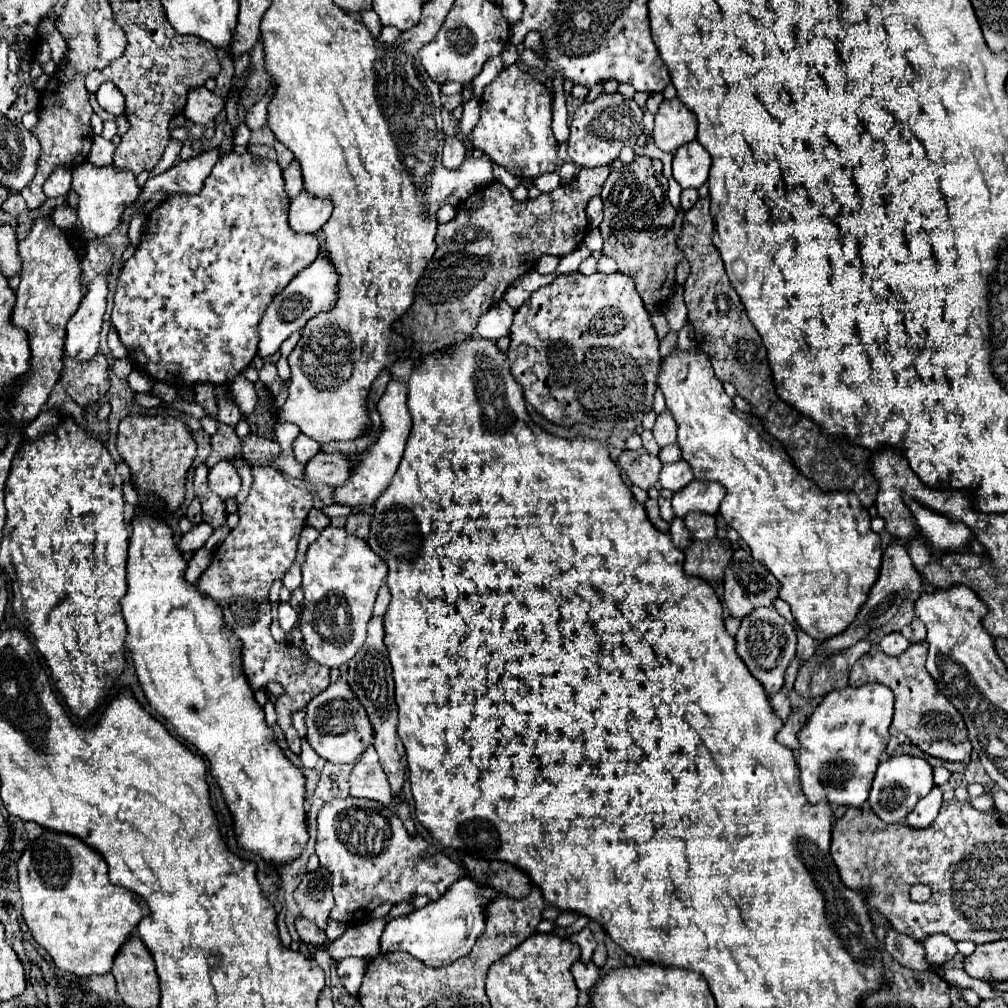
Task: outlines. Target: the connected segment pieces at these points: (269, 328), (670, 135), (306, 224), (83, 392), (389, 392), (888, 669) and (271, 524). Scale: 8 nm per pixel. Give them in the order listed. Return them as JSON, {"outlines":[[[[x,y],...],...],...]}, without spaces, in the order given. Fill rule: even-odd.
{"outlines":[[[[320,255],[310,267],[300,271],[296,279],[286,287],[284,293],[276,295],[276,299],[266,309],[262,321],[260,321],[260,343],[258,343],[258,355],[262,359],[272,357],[280,345],[294,333],[300,331],[312,317],[324,311],[332,311],[338,301],[338,271],[332,265],[332,261],[324,255]]],[[[680,99],[662,101],[656,113],[654,141],[658,149],[674,153],[678,147],[696,139],[696,115],[682,105]]],[[[306,189],[290,203],[290,227],[296,233],[318,233],[332,213],[332,201],[318,199]]],[[[98,351],[98,355],[94,355],[94,359],[86,363],[78,363],[76,359],[66,357],[60,383],[66,387],[68,395],[78,405],[86,407],[92,399],[98,401],[110,387],[108,373],[110,373],[110,363],[102,355],[102,351]],[[90,385],[96,385],[96,387],[90,387]]],[[[392,379],[388,383],[382,399],[378,401],[378,411],[382,415],[382,425],[384,425],[382,433],[368,451],[352,455],[352,463],[354,463],[352,475],[350,475],[348,483],[344,483],[342,487],[336,487],[336,491],[334,491],[334,497],[338,503],[368,509],[374,505],[374,501],[382,495],[382,491],[392,481],[392,477],[398,469],[398,463],[402,459],[404,445],[406,445],[406,439],[410,435],[410,425],[412,425],[412,419],[410,419],[410,413],[406,407],[406,393],[408,393],[408,385],[404,381]]],[[[912,643],[902,655],[898,657],[888,657],[882,653],[880,647],[872,647],[864,657],[860,657],[852,671],[850,671],[850,685],[858,687],[864,683],[884,683],[892,689],[896,697],[896,709],[894,709],[894,721],[890,727],[892,733],[904,733],[918,749],[922,749],[930,757],[946,759],[946,761],[958,761],[958,763],[968,763],[972,745],[966,735],[964,721],[960,713],[954,709],[952,703],[944,695],[940,695],[934,679],[924,667],[928,655],[928,643]]],[[[254,465],[252,475],[254,485],[250,495],[238,509],[240,521],[216,549],[210,567],[202,573],[196,587],[222,607],[226,625],[234,627],[234,633],[242,639],[242,661],[250,687],[256,691],[270,681],[278,681],[284,687],[284,695],[276,703],[278,725],[284,733],[292,733],[286,737],[286,743],[292,753],[300,755],[301,739],[292,725],[292,713],[304,711],[298,709],[298,701],[310,701],[330,685],[330,669],[320,667],[312,659],[304,665],[300,647],[272,639],[268,589],[294,561],[302,523],[312,509],[312,495],[308,489],[288,483],[272,465]]]]}

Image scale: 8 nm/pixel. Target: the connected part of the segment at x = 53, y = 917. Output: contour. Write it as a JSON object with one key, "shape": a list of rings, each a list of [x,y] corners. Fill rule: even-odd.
{"shape":[[[46,831],[42,837],[30,843],[28,851],[22,853],[18,861],[18,877],[22,895],[22,917],[32,937],[50,953],[58,969],[74,973],[78,977],[110,973],[120,947],[134,933],[140,919],[144,915],[150,915],[150,907],[142,899],[110,883],[108,865],[100,857],[100,853],[72,835]]]}

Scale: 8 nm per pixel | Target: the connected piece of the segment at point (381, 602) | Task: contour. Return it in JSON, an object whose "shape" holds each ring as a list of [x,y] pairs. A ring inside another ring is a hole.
{"shape":[[[384,583],[380,587],[380,593],[378,593],[378,599],[376,599],[376,605],[374,605],[374,615],[384,615],[386,609],[388,609],[388,603],[390,603],[390,589]]]}

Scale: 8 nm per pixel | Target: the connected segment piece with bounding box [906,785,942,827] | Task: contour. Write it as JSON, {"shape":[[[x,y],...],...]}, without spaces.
{"shape":[[[934,785],[932,791],[924,799],[920,799],[920,803],[910,811],[910,815],[906,817],[906,823],[910,827],[928,827],[928,823],[936,819],[940,805],[942,805],[942,789]]]}

